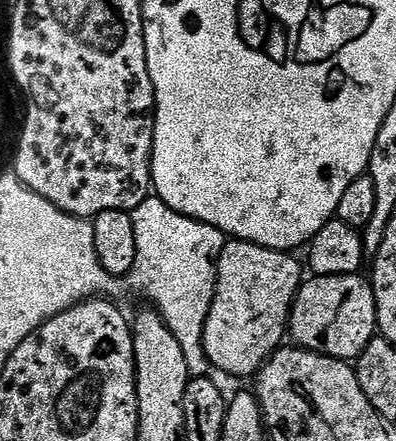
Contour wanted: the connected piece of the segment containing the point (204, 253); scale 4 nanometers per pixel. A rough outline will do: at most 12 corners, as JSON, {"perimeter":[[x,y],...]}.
{"perimeter":[[154,194],[133,215],[126,276],[177,334],[192,377],[203,341],[219,228]]}

